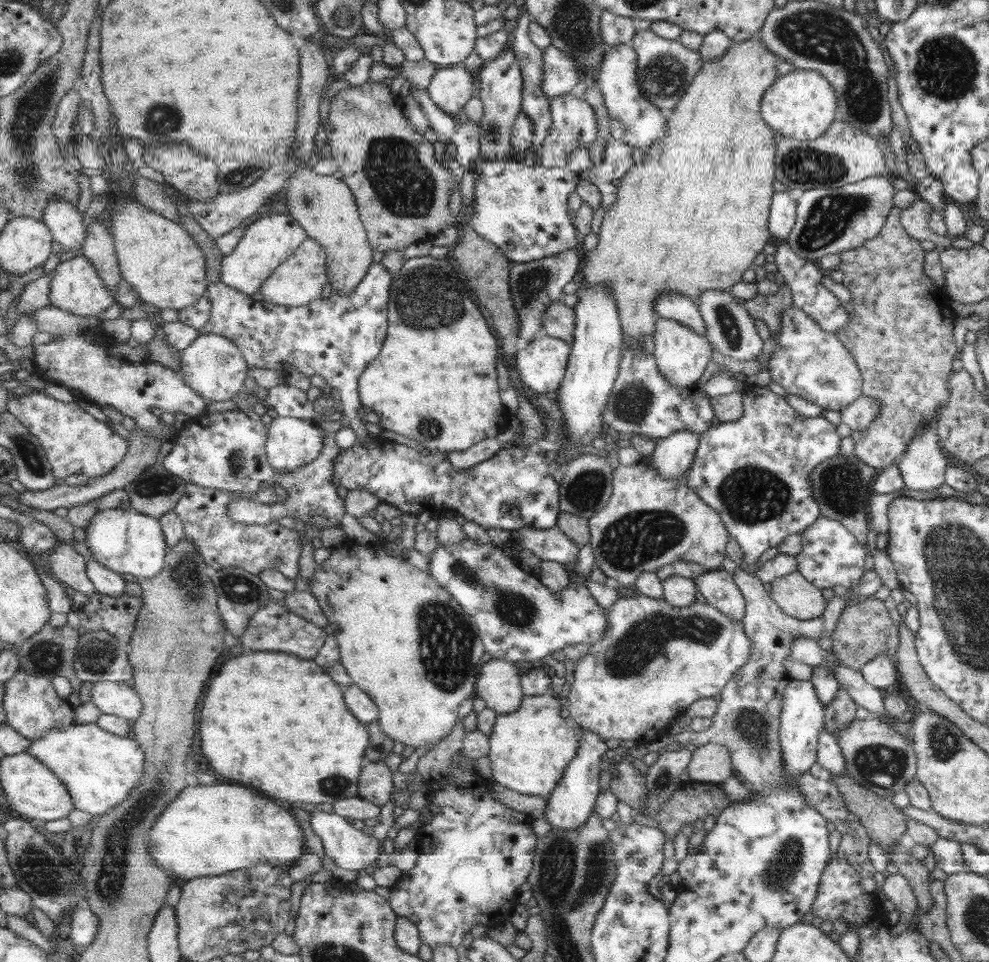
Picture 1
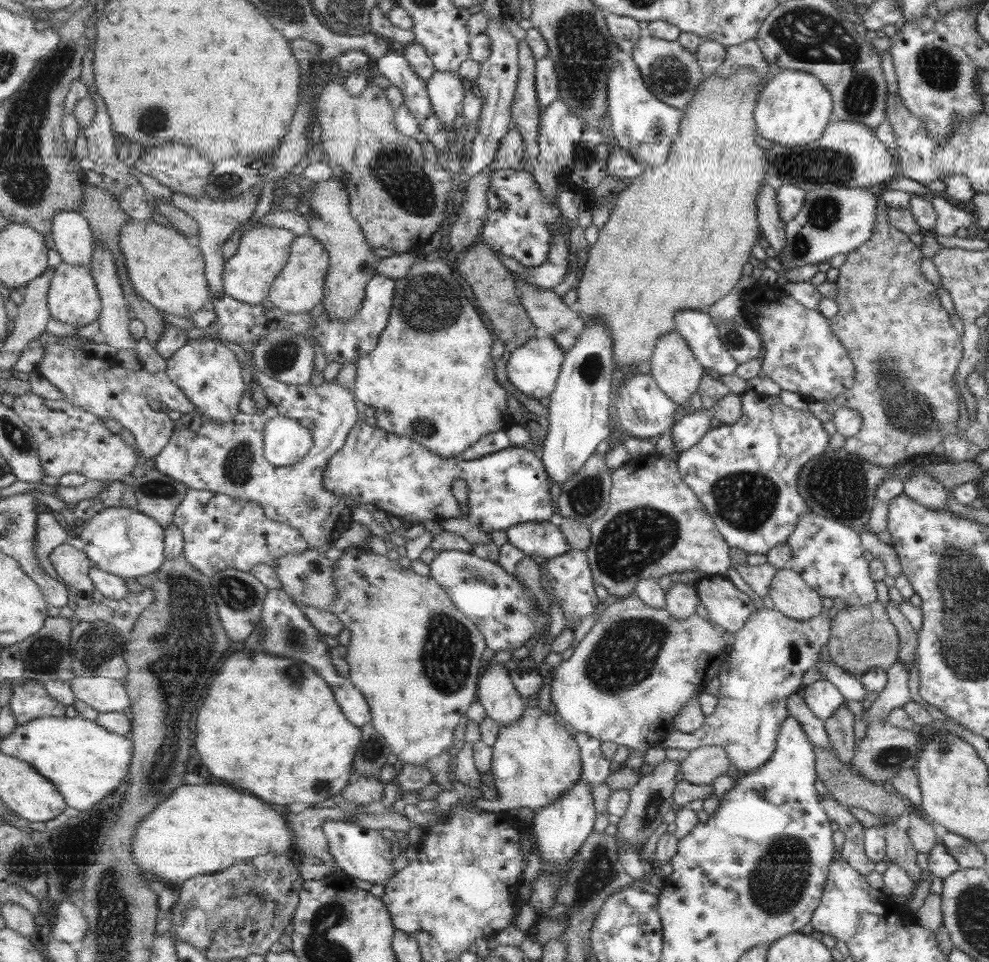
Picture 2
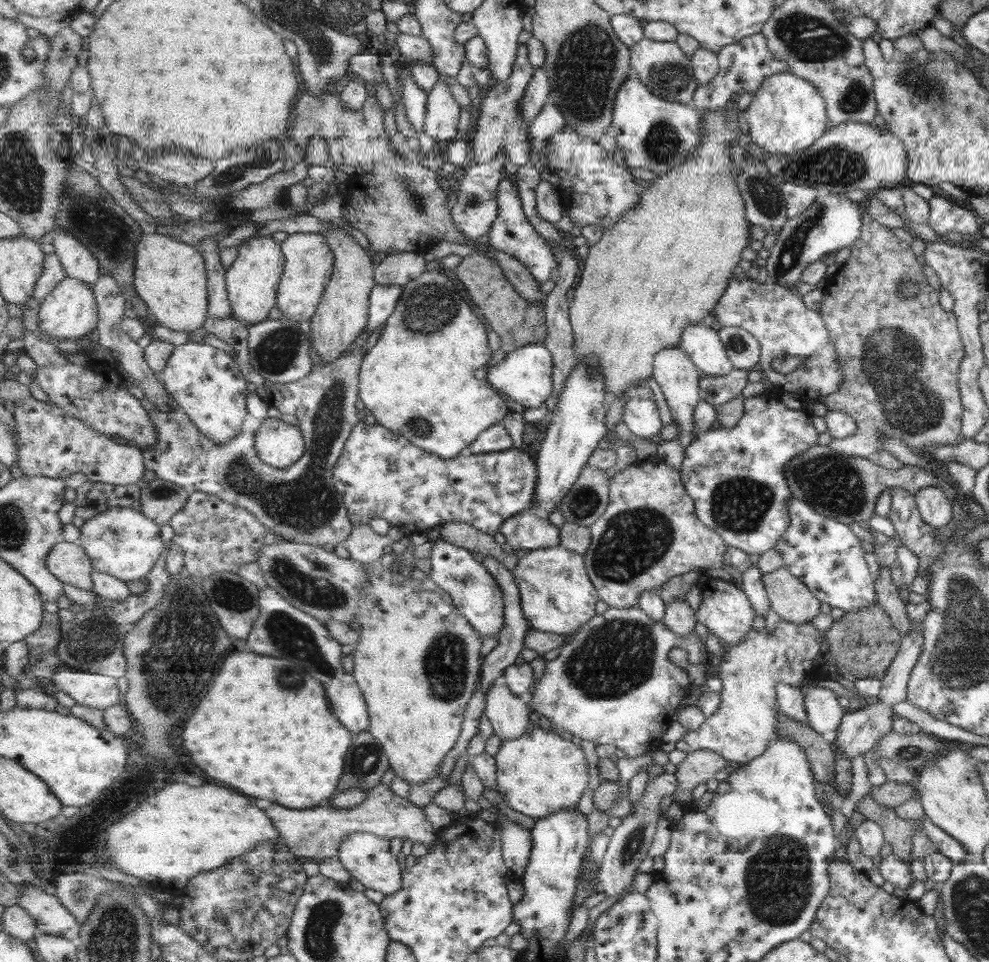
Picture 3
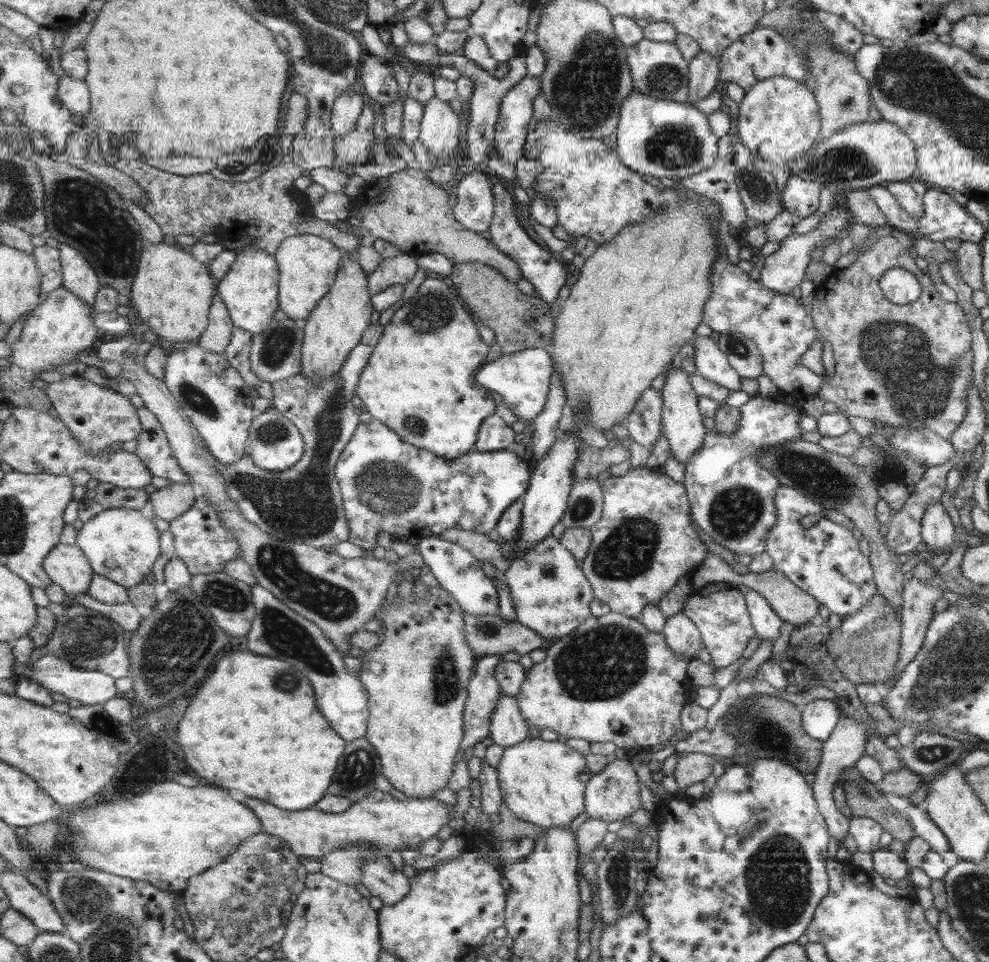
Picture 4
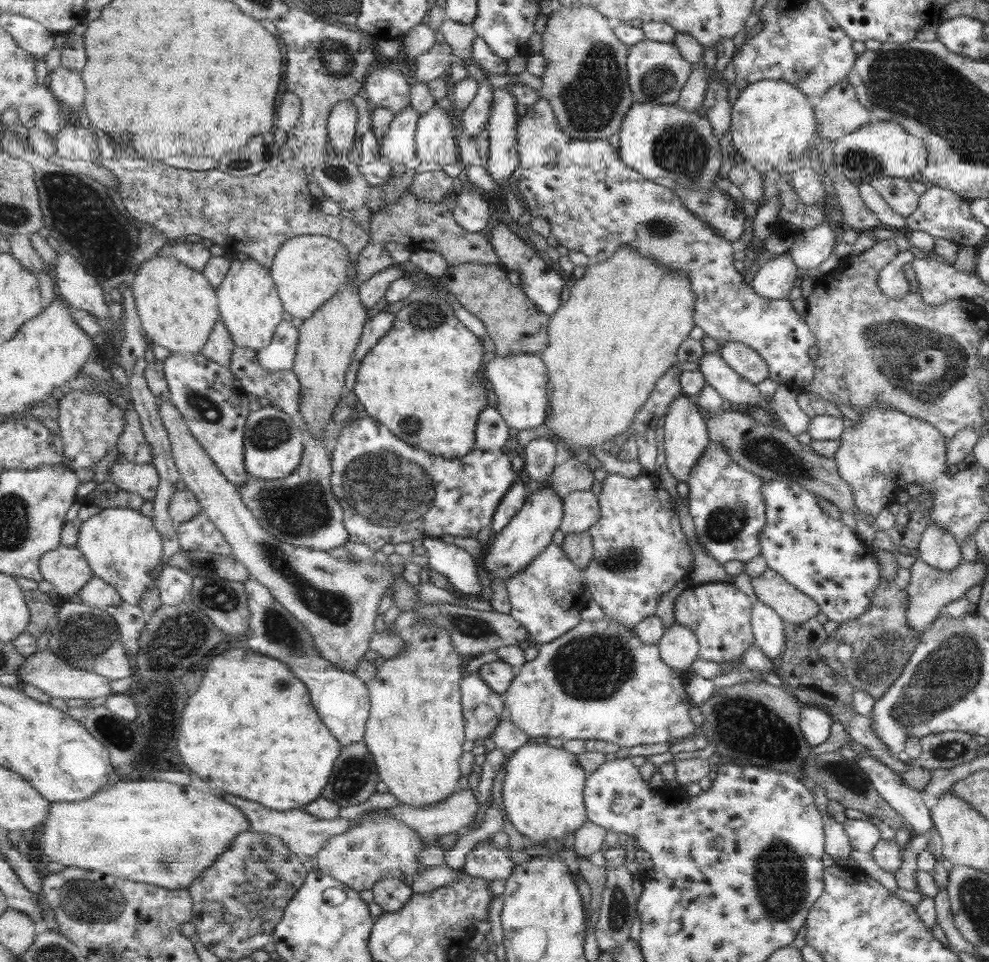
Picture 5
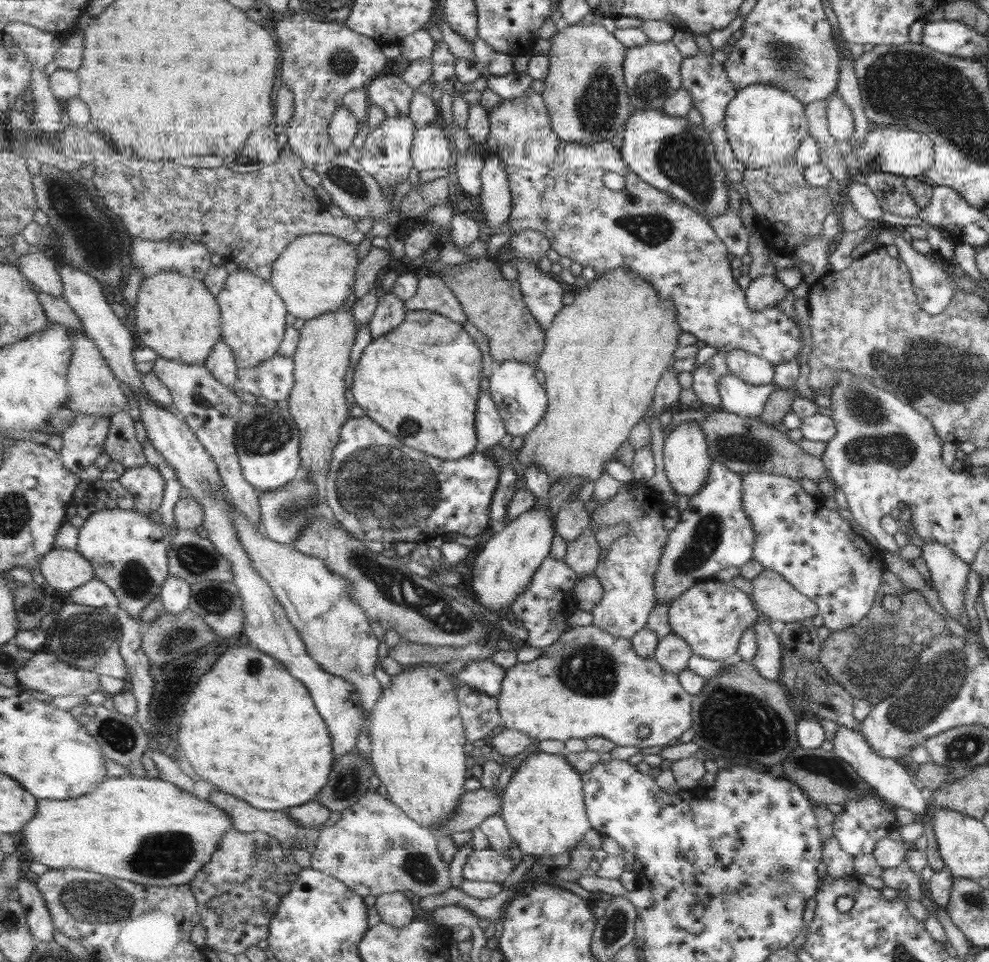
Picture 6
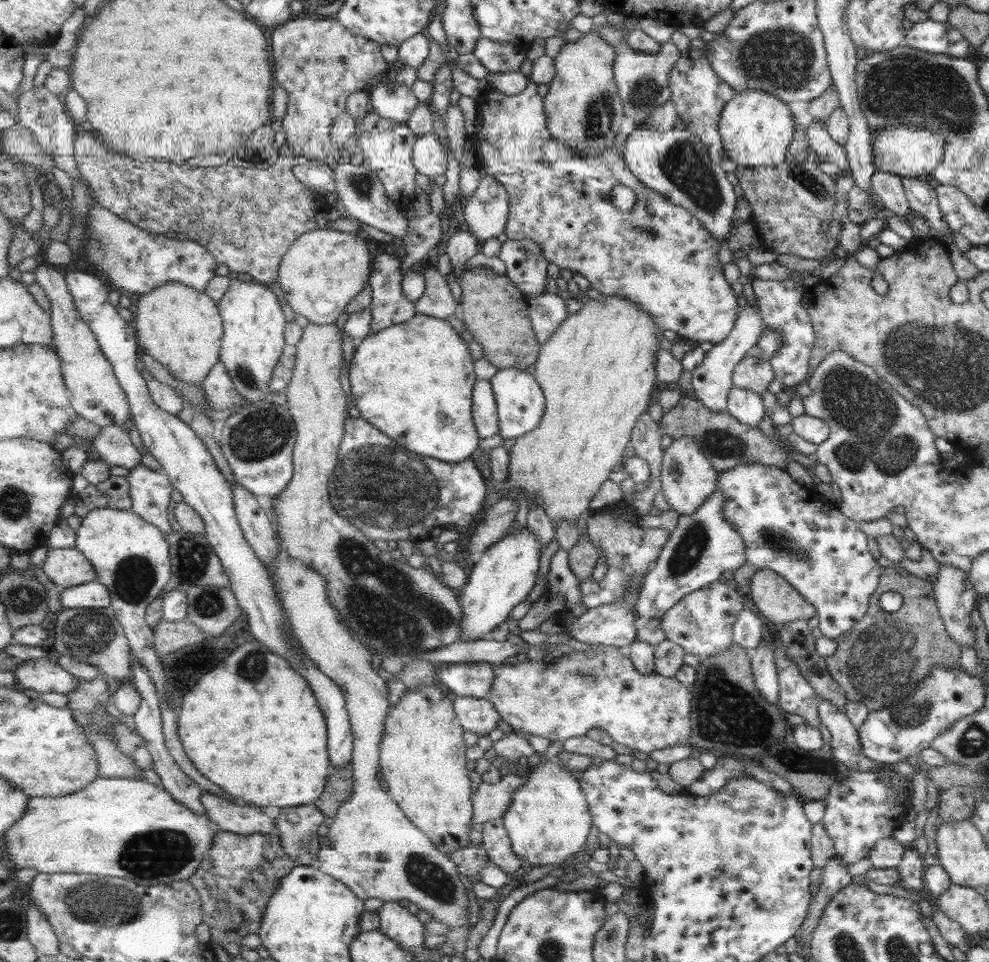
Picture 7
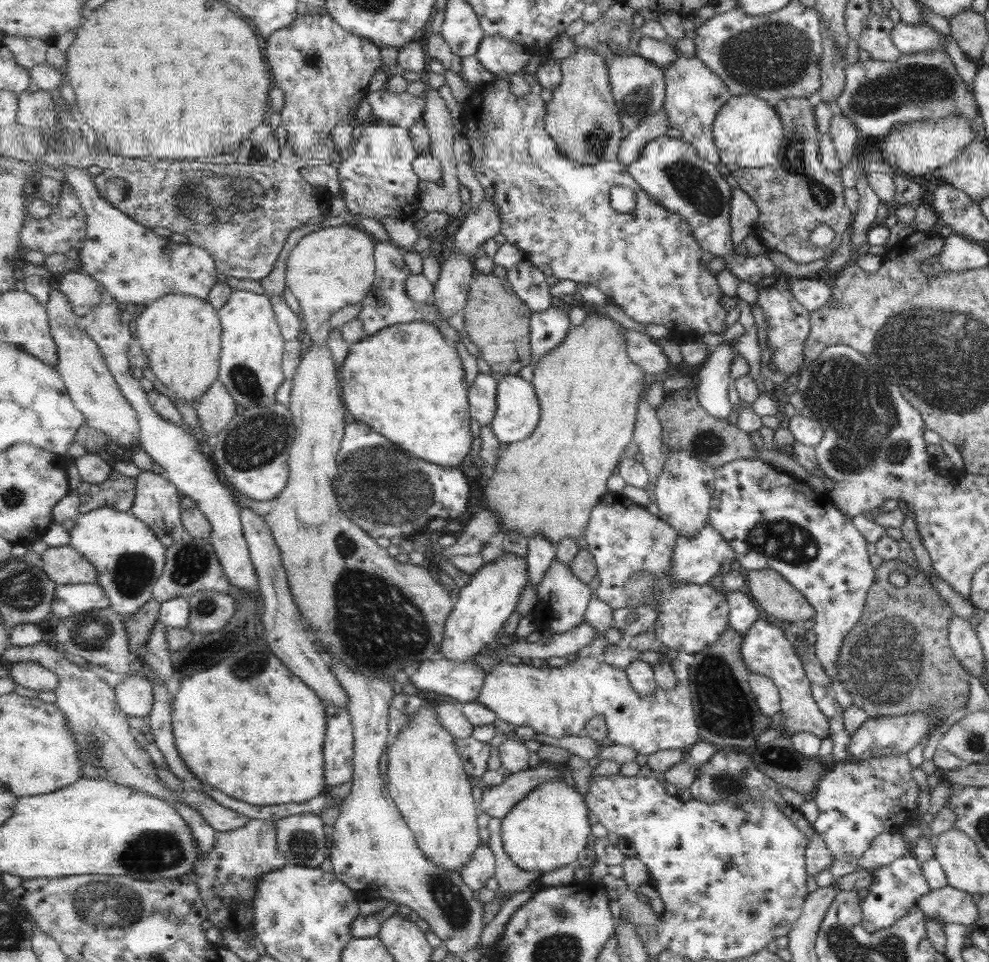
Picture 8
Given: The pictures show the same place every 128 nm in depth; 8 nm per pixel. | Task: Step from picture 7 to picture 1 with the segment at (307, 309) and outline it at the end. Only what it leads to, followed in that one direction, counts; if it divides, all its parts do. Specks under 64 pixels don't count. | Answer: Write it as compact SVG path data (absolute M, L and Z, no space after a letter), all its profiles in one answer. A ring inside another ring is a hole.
M307 239L282 265L279 265L263 285L260 293L269 302L278 305L305 306L321 298L323 286L329 283L327 276L327 252L315 239Z

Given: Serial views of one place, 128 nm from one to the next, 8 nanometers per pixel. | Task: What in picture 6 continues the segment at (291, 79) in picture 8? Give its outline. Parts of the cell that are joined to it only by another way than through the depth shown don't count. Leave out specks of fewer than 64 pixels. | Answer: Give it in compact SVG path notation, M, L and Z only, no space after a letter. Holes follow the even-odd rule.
M304 11L287 12L282 21L277 21L276 37L282 52L281 74L282 84L295 93L296 116L286 126L284 133L288 137L291 150L303 159L303 162L314 166L334 161L340 154L333 144L329 127L335 112L344 105L347 93L355 89L367 88L370 82L381 76L387 65L387 57L383 54L384 44L348 27L344 22L329 23L322 19L312 18Z

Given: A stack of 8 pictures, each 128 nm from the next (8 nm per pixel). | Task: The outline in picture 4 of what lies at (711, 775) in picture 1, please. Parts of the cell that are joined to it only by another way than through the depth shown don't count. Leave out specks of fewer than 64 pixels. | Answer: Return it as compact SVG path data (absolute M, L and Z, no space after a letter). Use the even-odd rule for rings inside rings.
M689 753L684 757L679 758L673 775L679 784L678 792L675 792L674 797L685 797L685 788L689 788L691 784L703 782L711 775L711 767L718 758L713 755L703 753Z

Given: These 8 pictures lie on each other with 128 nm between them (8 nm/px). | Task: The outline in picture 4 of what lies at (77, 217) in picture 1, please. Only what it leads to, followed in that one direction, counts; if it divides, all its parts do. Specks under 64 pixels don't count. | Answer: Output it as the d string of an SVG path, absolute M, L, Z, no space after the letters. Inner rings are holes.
M60 243L58 249L63 266L62 286L95 307L95 299L98 297L99 289L103 287L97 271L77 247Z

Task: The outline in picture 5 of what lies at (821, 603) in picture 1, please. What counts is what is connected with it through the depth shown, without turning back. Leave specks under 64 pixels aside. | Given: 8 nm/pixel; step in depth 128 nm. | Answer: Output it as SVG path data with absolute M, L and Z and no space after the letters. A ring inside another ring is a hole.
M678 502L680 516L682 516L683 531L689 539L691 548L695 553L694 569L687 576L691 584L708 584L707 582L732 582L733 577L727 573L720 562L715 561L709 553L699 545L699 534L696 530L696 523L690 514L688 506L683 506ZM767 567L759 576L751 577L753 597L771 608L784 622L801 624L815 617L818 607L805 594Z

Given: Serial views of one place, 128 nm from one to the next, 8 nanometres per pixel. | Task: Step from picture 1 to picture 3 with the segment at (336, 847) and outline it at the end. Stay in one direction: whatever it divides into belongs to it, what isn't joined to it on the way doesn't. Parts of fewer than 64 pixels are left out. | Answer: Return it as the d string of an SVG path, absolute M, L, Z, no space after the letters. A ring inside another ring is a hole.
M355 832L347 839L343 839L338 857L352 876L366 888L389 895L399 891L403 885L402 864L398 860L398 855L391 852L391 839L368 832Z

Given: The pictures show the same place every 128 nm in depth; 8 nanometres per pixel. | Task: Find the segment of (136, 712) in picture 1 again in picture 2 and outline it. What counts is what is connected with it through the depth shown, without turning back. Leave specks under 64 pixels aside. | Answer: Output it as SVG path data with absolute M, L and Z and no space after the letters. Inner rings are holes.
M75 676L69 680L75 699L81 699L99 712L127 712L133 706L127 687L119 678Z

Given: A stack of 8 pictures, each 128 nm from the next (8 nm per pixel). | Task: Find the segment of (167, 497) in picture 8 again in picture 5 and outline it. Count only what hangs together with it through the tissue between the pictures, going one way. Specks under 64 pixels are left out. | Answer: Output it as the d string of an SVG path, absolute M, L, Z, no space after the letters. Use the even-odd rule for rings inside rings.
M117 457L109 470L110 481L123 491L154 501L160 486L160 475L154 464L136 464Z

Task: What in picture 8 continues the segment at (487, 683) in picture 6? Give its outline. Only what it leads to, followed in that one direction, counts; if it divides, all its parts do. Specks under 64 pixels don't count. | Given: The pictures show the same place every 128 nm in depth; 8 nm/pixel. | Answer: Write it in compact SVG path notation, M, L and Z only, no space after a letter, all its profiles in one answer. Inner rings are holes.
M439 658L423 661L409 681L421 691L451 696L460 704L477 701L487 671L473 660L454 661Z

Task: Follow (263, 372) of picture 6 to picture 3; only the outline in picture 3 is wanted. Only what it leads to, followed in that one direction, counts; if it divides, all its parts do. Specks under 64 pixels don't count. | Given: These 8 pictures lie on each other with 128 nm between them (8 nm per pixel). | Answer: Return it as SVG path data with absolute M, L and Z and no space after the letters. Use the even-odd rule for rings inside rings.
M232 315L225 318L209 316L205 321L204 328L233 347L235 360L239 363L248 382L263 382L269 388L271 391L269 403L271 405L275 406L282 414L293 414L301 420L303 434L311 436L311 448L295 465L288 468L276 468L261 459L257 447L255 447L256 431L243 430L227 443L217 443L217 441L207 437L183 409L177 408L171 413L153 410L149 413L159 429L159 444L155 444L153 449L144 452L144 466L147 470L153 471L159 479L179 484L189 492L207 492L219 496L227 503L249 509L264 526L285 537L289 542L297 541L298 543L320 546L324 549L331 549L337 544L343 544L347 537L350 537L355 525L341 494L335 490L334 468L345 451L345 445L347 439L351 437L351 431L361 421L362 414L357 410L355 402L359 402L360 399L361 378L359 375L361 375L361 365L365 352L361 348L349 350L346 355L335 361L314 367L311 374L297 382L275 383L261 376L250 363L247 324Z

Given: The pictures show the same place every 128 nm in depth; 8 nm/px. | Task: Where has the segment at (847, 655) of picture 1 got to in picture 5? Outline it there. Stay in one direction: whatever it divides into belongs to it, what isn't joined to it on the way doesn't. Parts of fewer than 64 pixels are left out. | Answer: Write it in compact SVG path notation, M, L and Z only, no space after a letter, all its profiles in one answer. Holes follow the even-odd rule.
M880 578L879 585L870 598L869 605L859 617L842 622L837 629L826 636L818 649L819 660L843 677L853 690L862 690L877 700L887 687L899 676L907 659L915 648L913 632L907 626L905 609L907 605L904 586L899 582L889 582ZM837 645L851 646L851 659L845 662L835 659Z

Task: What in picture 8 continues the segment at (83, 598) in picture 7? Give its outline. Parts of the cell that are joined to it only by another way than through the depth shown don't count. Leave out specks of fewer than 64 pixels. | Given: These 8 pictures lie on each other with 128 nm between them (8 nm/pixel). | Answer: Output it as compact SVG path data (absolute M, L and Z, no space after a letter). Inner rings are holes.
M97 582L93 584L57 584L53 614L65 619L83 611L111 607L109 596Z

